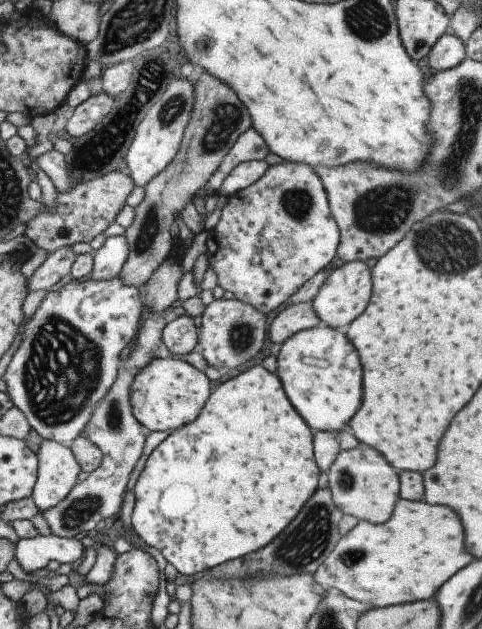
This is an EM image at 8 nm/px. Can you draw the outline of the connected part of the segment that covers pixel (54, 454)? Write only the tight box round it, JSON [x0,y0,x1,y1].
[31,441,80,511]

